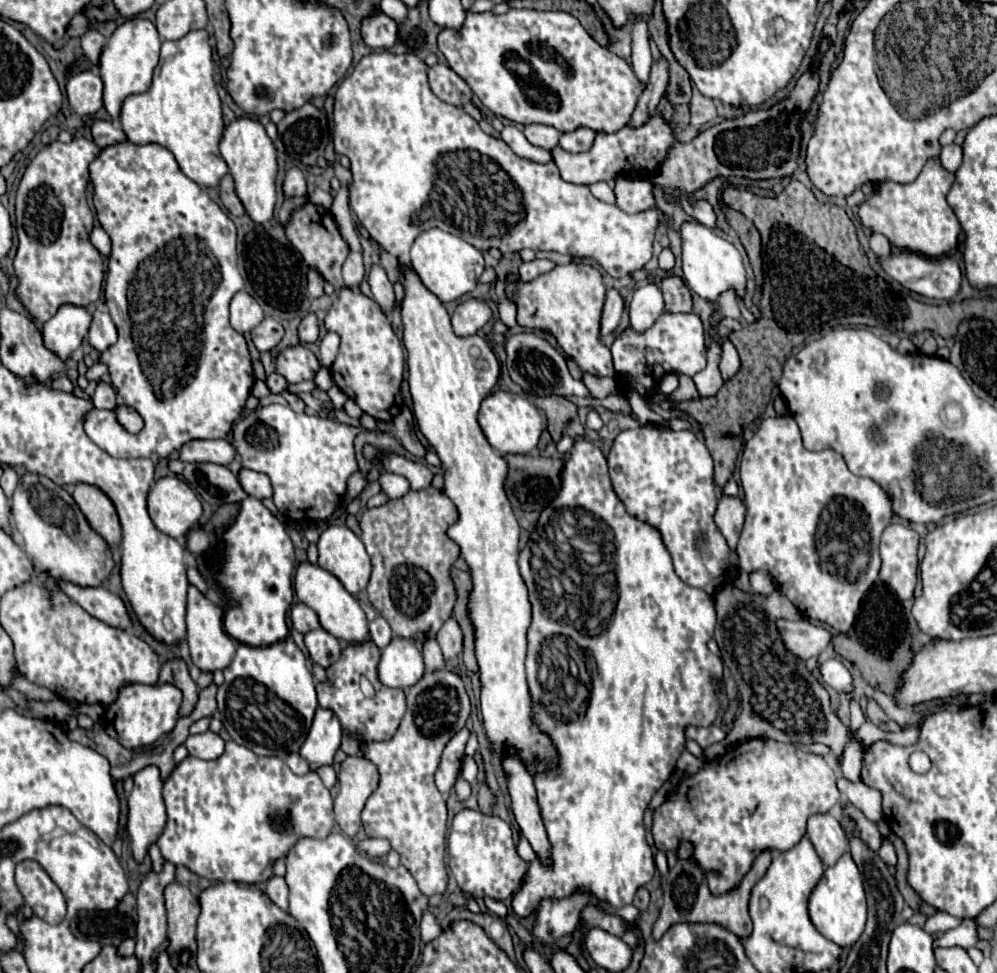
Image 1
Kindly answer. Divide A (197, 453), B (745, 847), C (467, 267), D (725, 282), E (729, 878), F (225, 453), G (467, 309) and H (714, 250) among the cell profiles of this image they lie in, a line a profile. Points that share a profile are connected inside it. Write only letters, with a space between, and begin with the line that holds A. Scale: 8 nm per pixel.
A F
B E
C
D H
G

